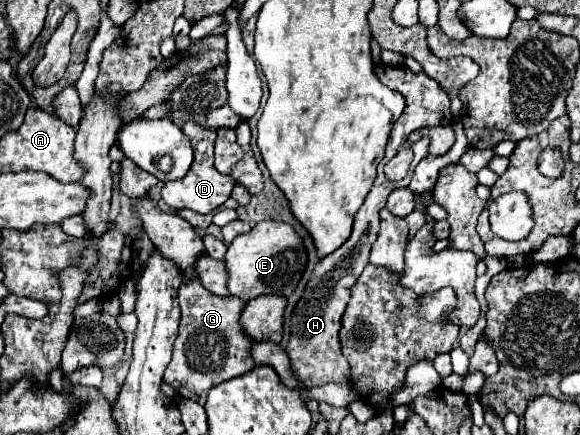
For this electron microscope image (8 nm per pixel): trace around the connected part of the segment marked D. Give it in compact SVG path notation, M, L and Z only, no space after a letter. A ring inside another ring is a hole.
M186 122L182 126L184 134L190 138L192 148L194 148L194 164L190 168L190 172L174 182L166 182L162 186L162 200L172 208L172 210L180 210L180 208L188 208L188 210L196 210L198 214L208 214L212 210L216 210L218 206L222 206L230 194L232 188L236 186L236 182L232 180L232 176L228 174L220 174L214 168L214 140L216 140L216 130L206 128L202 124L196 122Z

